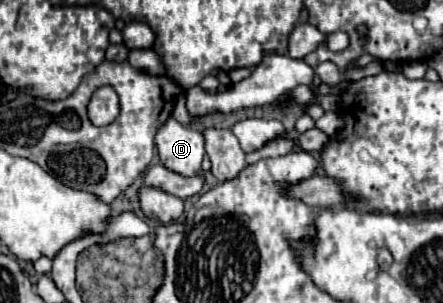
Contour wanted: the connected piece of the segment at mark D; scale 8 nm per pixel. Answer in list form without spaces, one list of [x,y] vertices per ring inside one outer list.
[[[168,119],[154,137],[158,157],[164,167],[176,173],[200,173],[200,163],[204,157],[202,133],[180,125],[176,119]]]

